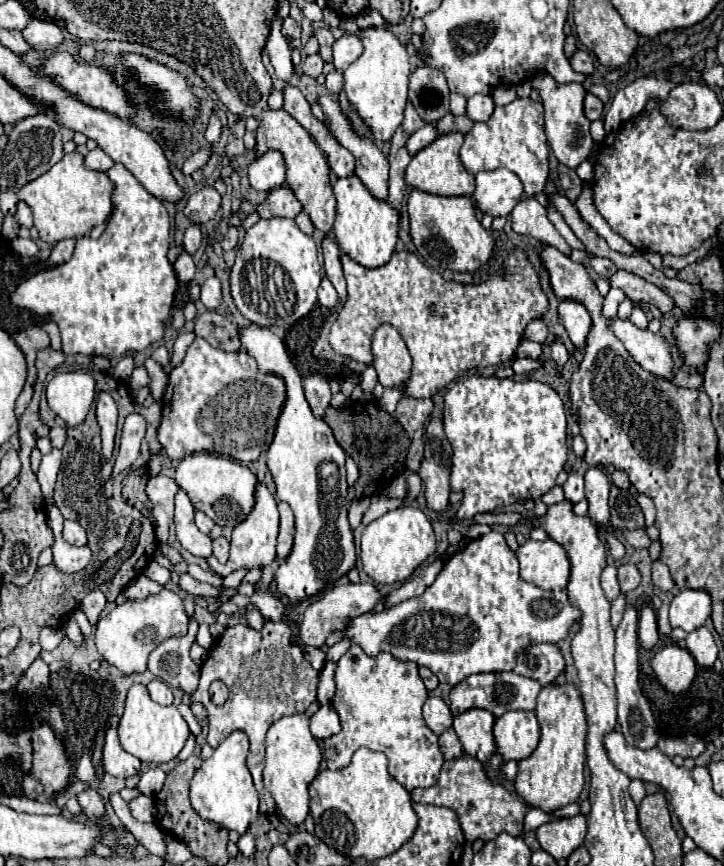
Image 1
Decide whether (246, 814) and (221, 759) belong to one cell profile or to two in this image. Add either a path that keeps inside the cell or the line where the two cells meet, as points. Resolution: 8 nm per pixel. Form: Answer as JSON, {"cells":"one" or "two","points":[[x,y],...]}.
{"cells":"one","points":[[229,800]]}

